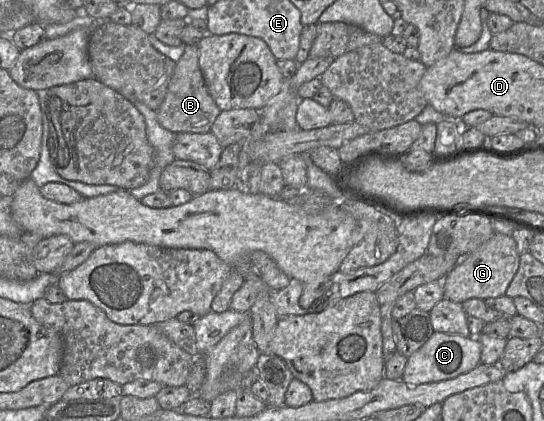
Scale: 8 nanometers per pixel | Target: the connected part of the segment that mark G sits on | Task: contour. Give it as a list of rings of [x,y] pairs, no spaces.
[[[494,233],[482,246],[464,256],[444,277],[444,298],[462,304],[469,299],[504,296],[518,270],[519,257],[516,242],[510,233]]]

